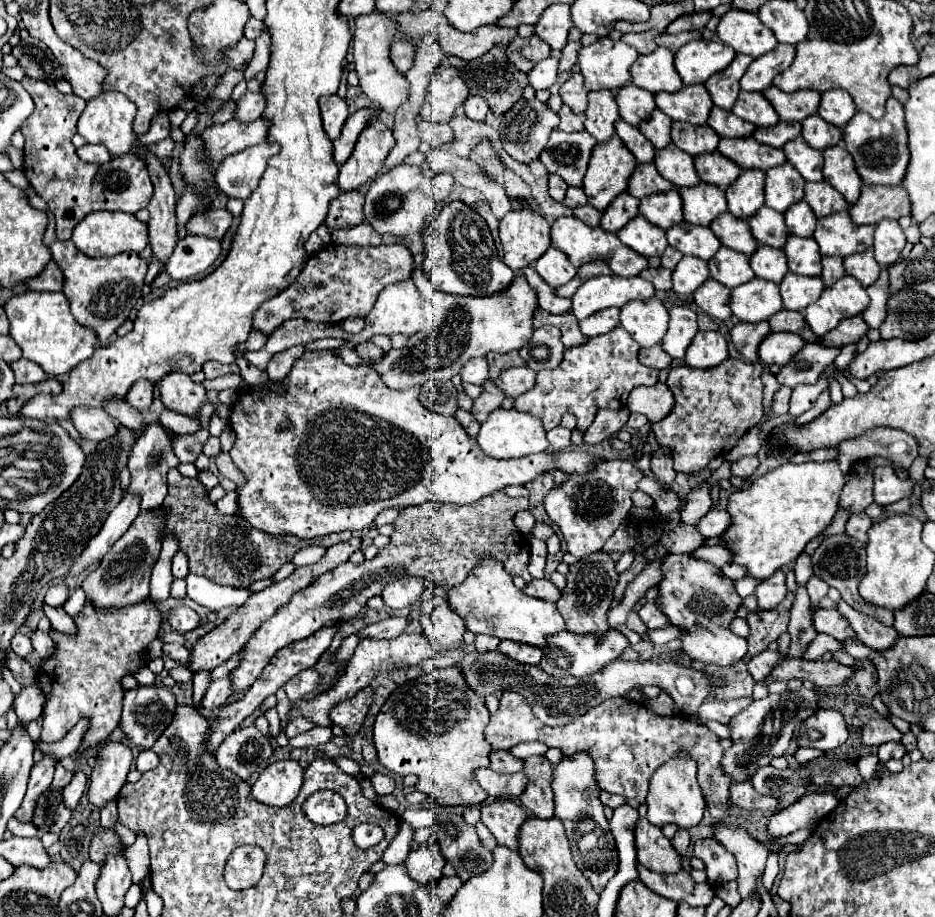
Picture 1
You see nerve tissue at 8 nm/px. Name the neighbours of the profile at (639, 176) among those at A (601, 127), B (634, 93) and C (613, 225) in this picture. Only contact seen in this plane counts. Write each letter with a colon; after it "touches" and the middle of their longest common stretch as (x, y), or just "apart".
A: apart
B: apart
C: touches (633, 195)

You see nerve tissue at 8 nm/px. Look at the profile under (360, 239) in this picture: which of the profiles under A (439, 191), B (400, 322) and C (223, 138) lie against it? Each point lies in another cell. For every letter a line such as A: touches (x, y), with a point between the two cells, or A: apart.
A: apart
B: apart
C: apart

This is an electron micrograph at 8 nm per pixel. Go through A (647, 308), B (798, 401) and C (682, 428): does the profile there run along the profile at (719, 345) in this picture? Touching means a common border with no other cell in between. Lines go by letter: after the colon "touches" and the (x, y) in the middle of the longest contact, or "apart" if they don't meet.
A: apart
B: apart
C: touches (704, 368)

